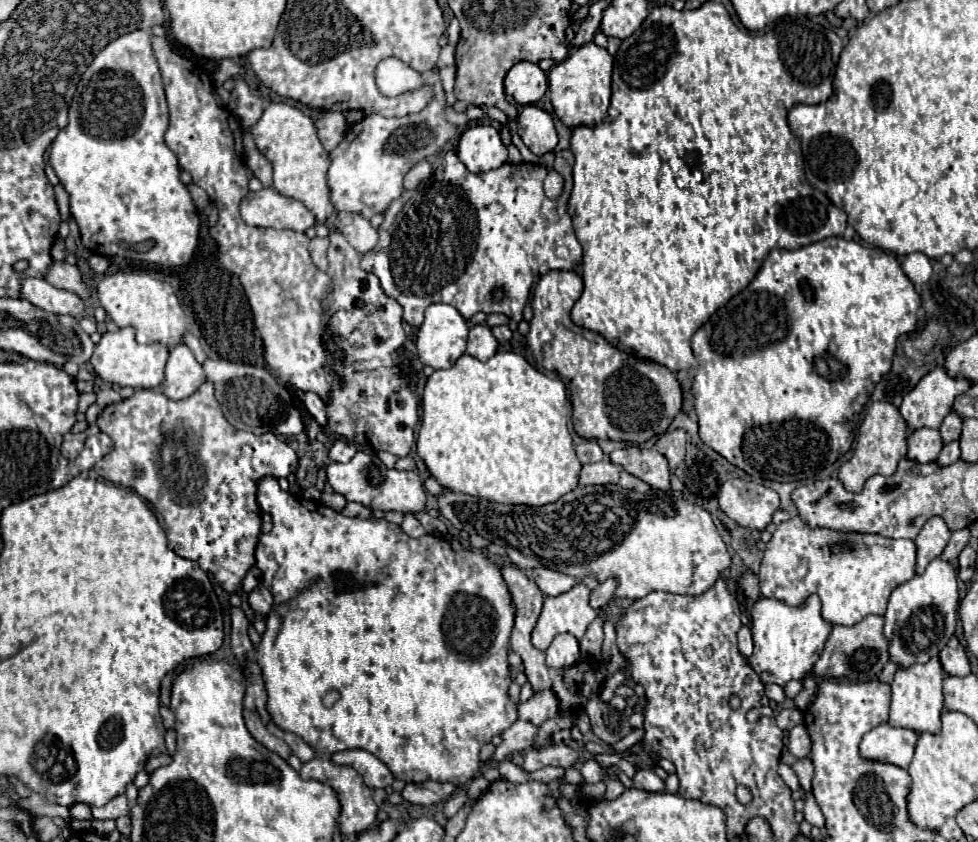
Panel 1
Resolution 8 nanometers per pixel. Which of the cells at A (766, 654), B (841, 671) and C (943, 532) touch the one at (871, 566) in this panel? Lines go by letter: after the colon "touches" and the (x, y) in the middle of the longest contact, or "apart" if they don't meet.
A: touches (801, 604)
B: touches (858, 621)
C: touches (916, 556)

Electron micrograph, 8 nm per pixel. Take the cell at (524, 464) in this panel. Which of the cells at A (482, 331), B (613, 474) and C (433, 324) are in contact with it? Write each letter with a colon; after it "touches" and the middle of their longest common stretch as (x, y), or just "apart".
A: touches (479, 359)
B: touches (579, 474)
C: touches (453, 364)

